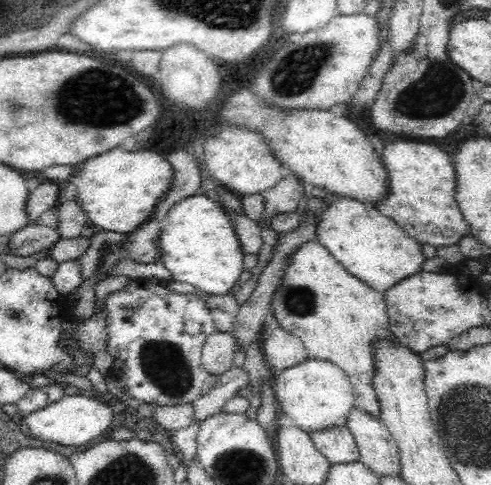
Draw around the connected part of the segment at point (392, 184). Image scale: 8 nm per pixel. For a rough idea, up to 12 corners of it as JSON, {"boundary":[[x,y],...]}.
{"boundary":[[387,139],[375,207],[437,248],[469,233],[445,148]]}

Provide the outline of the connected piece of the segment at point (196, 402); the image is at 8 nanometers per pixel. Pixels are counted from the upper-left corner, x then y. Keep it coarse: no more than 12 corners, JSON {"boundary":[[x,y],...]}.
{"boundary":[[230,368],[192,402],[191,422],[218,414],[244,393],[250,378]]}

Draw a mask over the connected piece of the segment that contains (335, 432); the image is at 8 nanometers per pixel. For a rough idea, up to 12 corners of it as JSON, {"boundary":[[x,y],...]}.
{"boundary":[[344,424],[308,431],[330,464],[359,460]]}

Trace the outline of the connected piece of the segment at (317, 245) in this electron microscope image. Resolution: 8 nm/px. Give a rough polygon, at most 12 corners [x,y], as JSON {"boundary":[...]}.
{"boundary":[[317,238],[289,254],[270,306],[308,357],[348,375],[379,418],[369,344],[394,338],[383,293]]}

